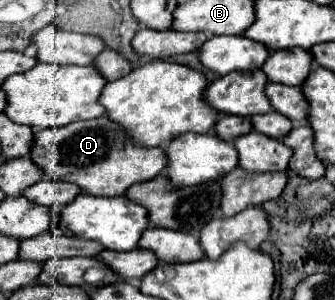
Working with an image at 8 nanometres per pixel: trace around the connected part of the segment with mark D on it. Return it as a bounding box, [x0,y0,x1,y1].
[31,115,167,197]

